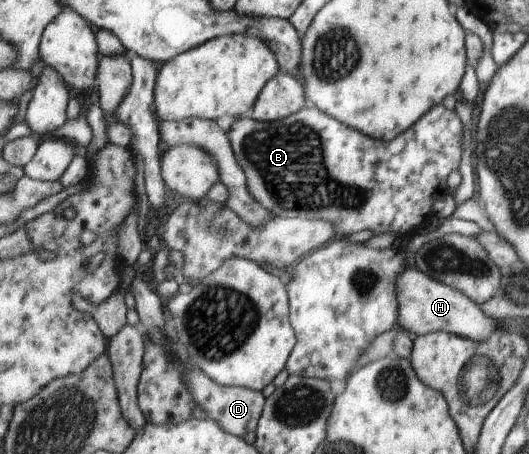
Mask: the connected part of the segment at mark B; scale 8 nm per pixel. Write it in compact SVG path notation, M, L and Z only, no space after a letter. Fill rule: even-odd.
M308 104L299 112L273 122L259 122L247 117L235 117L226 122L226 133L235 160L245 173L249 194L273 217L303 216L327 220L333 224L338 238L361 230L369 230L375 235L389 232L394 238L414 235L416 229L434 216L435 200L441 200L449 193L447 178L458 170L461 162L462 128L457 113L442 104L431 108L411 128L390 141L371 138L329 116L315 104Z

